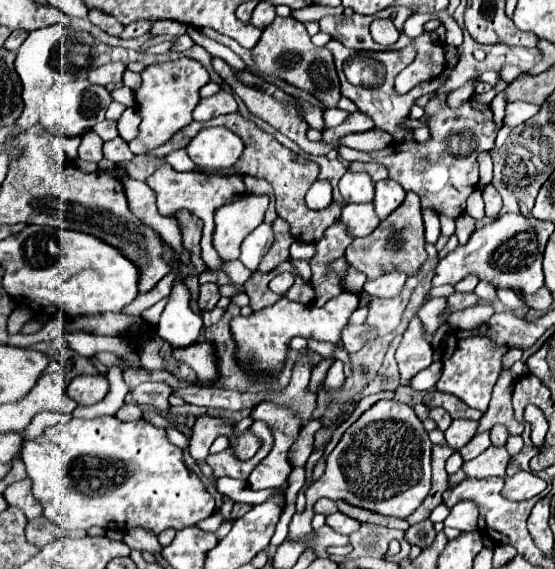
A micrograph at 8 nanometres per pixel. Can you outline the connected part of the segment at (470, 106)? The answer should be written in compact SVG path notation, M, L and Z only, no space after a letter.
M467 100L459 108L441 106L439 112L429 116L431 138L427 142L391 142L377 152L359 152L351 148L339 148L339 154L349 162L379 162L387 166L389 178L397 180L404 190L415 192L421 198L423 208L433 208L449 218L457 218L465 212L465 202L475 190L479 180L477 156L491 152L499 128L493 122L493 112L487 104Z

